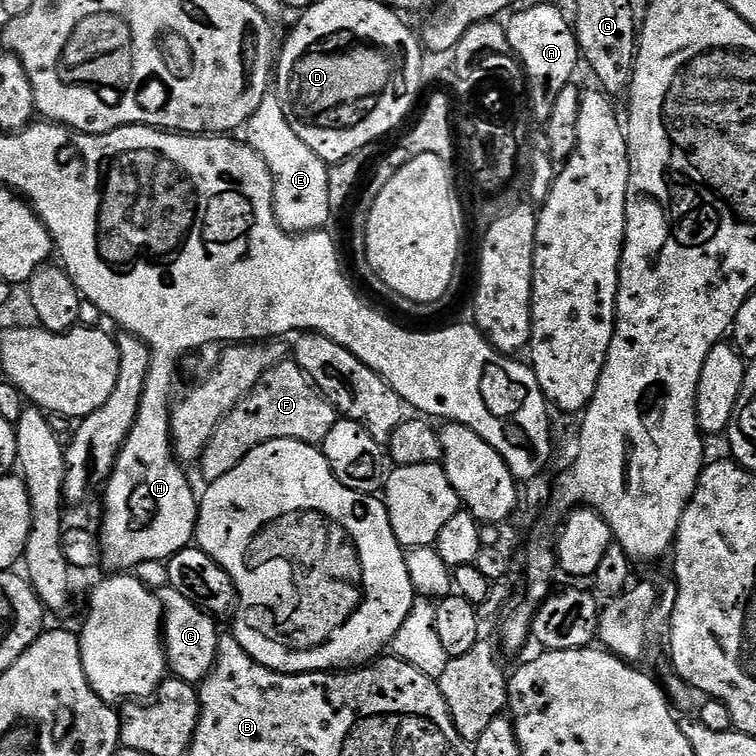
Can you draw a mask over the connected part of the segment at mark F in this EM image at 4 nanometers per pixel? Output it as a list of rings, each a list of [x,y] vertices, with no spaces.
[[[281,359],[269,368],[255,388],[239,400],[236,408],[216,427],[200,455],[198,467],[205,481],[211,482],[222,478],[222,474],[230,474],[230,470],[234,470],[234,466],[238,466],[238,462],[250,454],[250,450],[271,440],[290,438],[307,444],[323,445],[326,434],[330,434],[337,419],[335,406],[317,390],[306,373],[297,366],[295,359]]]

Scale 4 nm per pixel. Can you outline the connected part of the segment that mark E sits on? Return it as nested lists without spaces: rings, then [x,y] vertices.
[[[269,90],[262,98],[262,106],[258,106],[248,119],[244,134],[247,143],[259,153],[271,172],[273,208],[280,228],[293,234],[323,229],[332,215],[329,206],[329,165],[294,133],[286,122],[282,102],[275,91]]]

